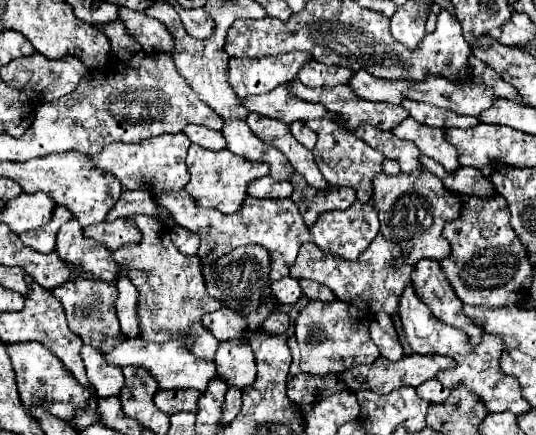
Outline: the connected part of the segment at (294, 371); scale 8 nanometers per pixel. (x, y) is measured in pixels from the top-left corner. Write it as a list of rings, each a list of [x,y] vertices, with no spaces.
[[[289,338],[289,348],[293,352],[293,362],[289,376],[287,376],[287,396],[291,402],[295,404],[317,404],[323,398],[341,392],[345,388],[343,380],[339,380],[335,374],[325,374],[325,376],[313,376],[313,374],[305,374],[299,368],[299,352],[297,352],[297,342],[293,338]]]

